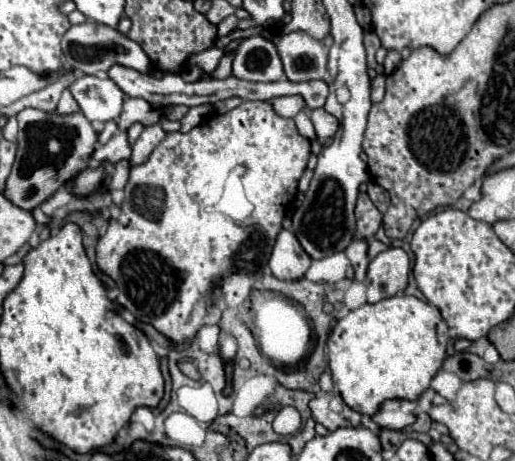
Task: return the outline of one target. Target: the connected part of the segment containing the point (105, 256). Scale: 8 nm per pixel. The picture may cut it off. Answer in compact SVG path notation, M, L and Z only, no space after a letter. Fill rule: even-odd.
M244 101L224 115L208 117L190 133L168 133L144 165L130 169L118 221L108 223L108 231L96 245L98 269L118 285L118 305L128 309L140 323L152 325L172 345L194 339L204 325L218 325L226 309L248 299L254 281L264 273L276 235L282 229L286 205L298 191L298 179L308 157L310 141L296 131L292 119L278 117L266 101ZM234 167L246 169L240 181L246 201L252 205L248 217L240 221L222 203L226 177Z

